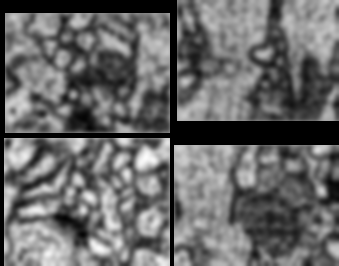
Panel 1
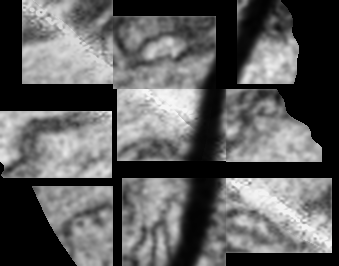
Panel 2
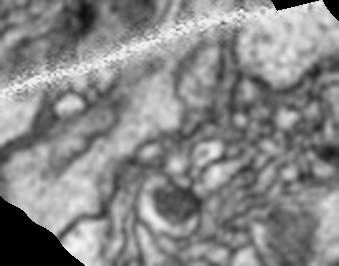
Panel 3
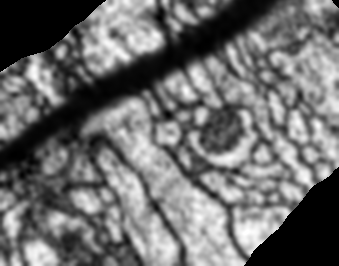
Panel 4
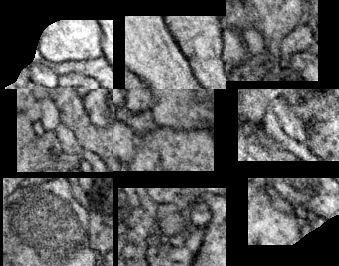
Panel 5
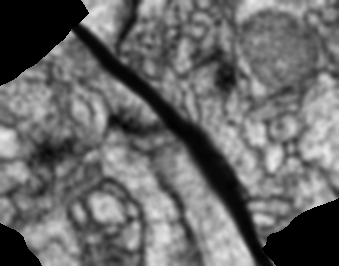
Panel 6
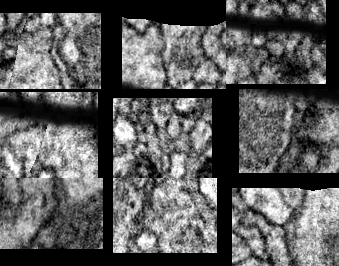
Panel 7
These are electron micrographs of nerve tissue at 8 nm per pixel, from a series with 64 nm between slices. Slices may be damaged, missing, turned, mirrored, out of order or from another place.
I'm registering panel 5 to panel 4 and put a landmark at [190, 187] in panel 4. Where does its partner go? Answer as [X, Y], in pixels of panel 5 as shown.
[147, 71]

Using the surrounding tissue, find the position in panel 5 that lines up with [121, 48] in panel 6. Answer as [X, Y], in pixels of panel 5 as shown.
[202, 231]

